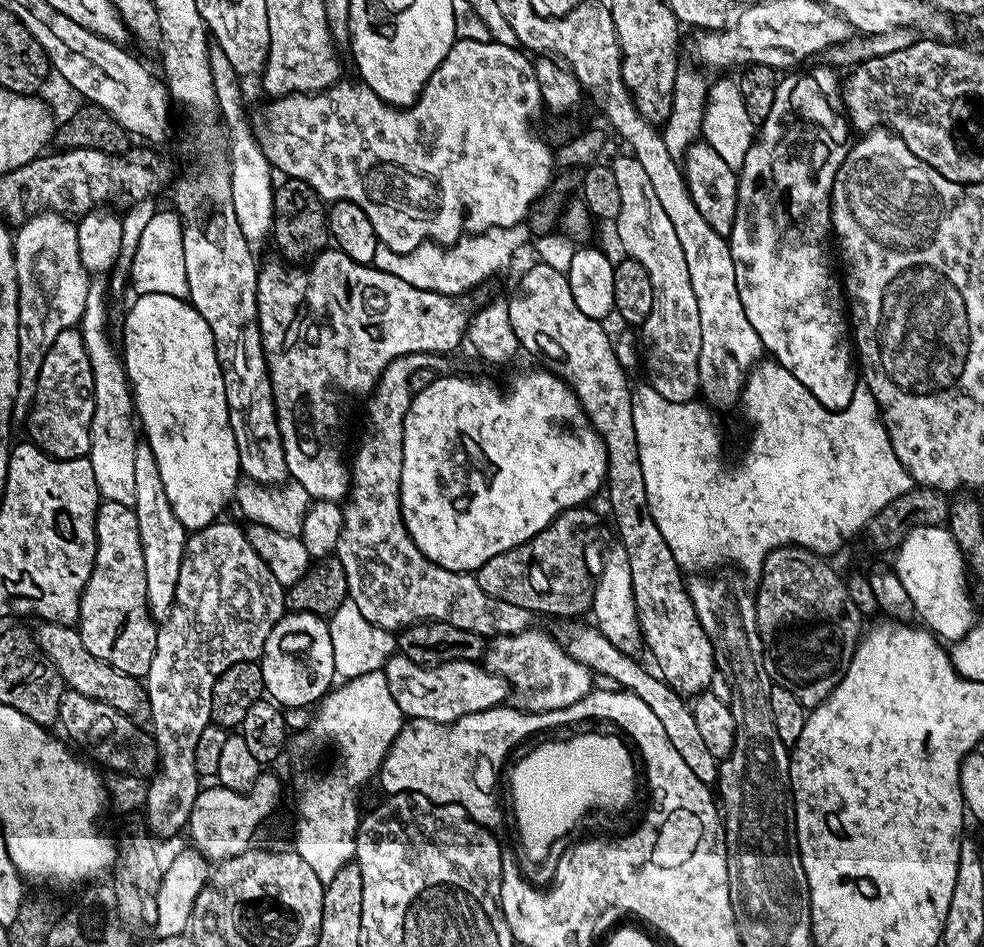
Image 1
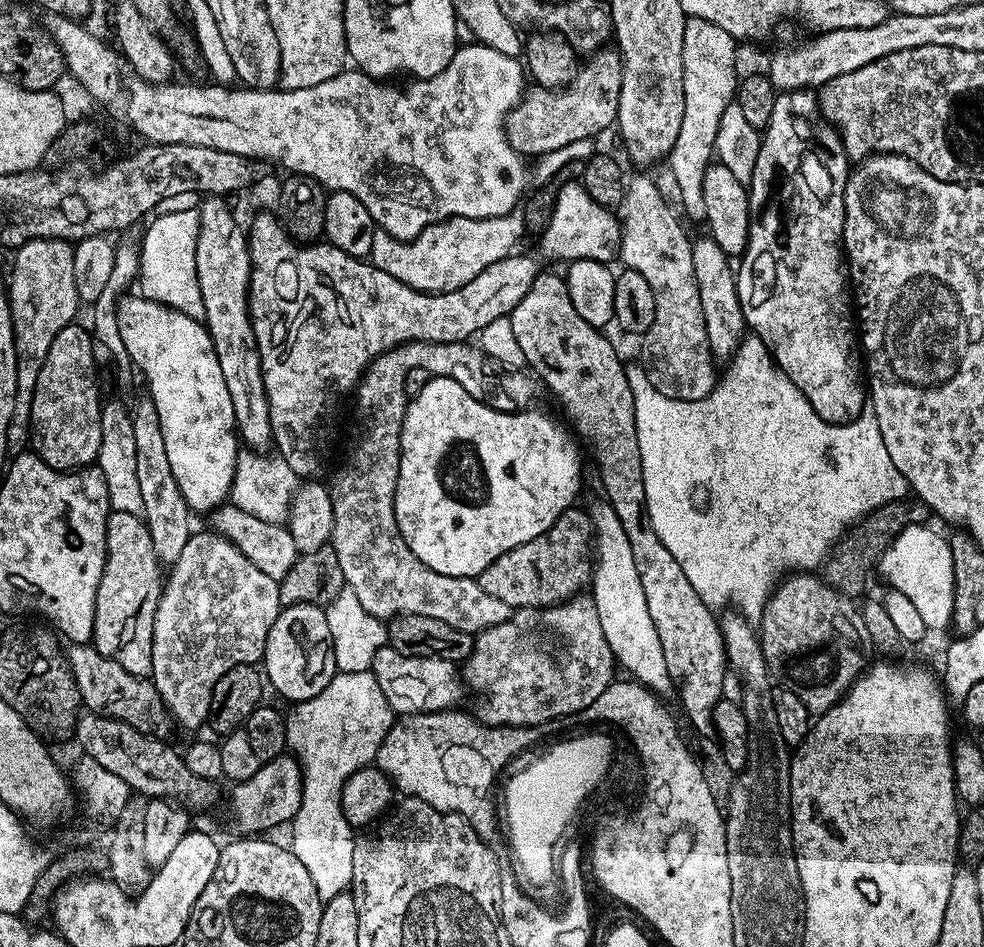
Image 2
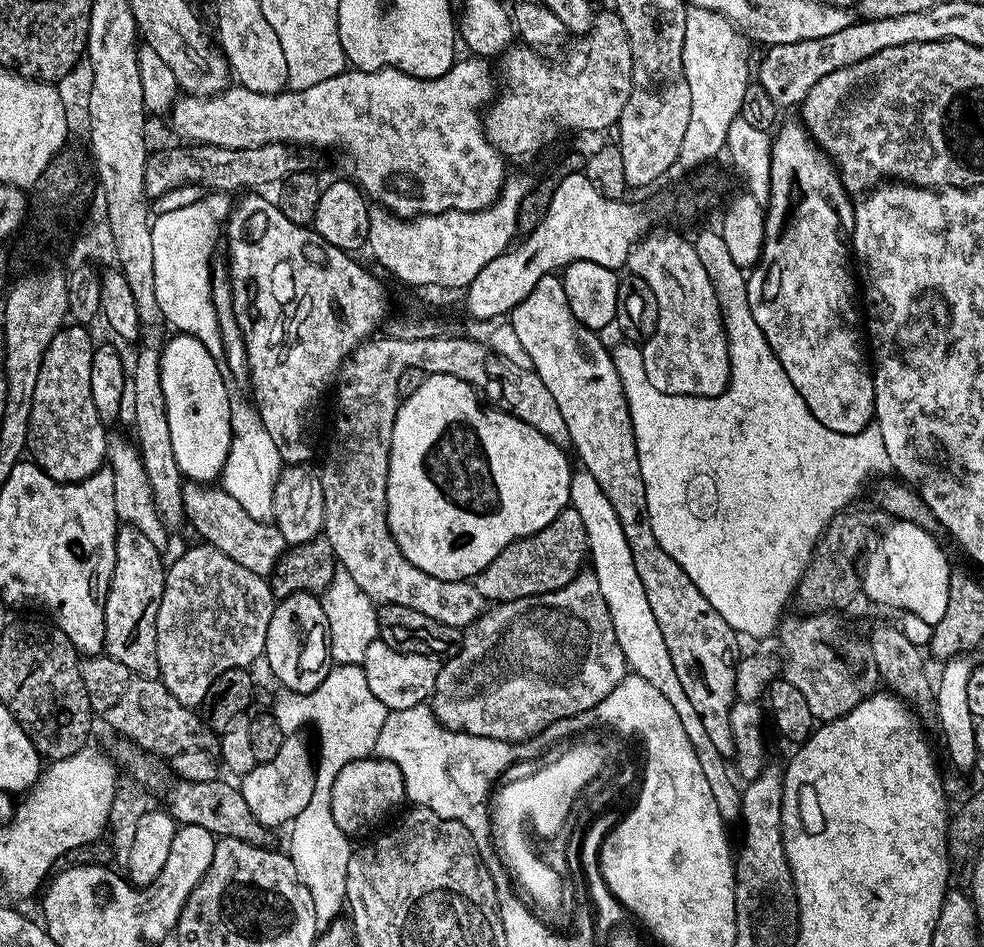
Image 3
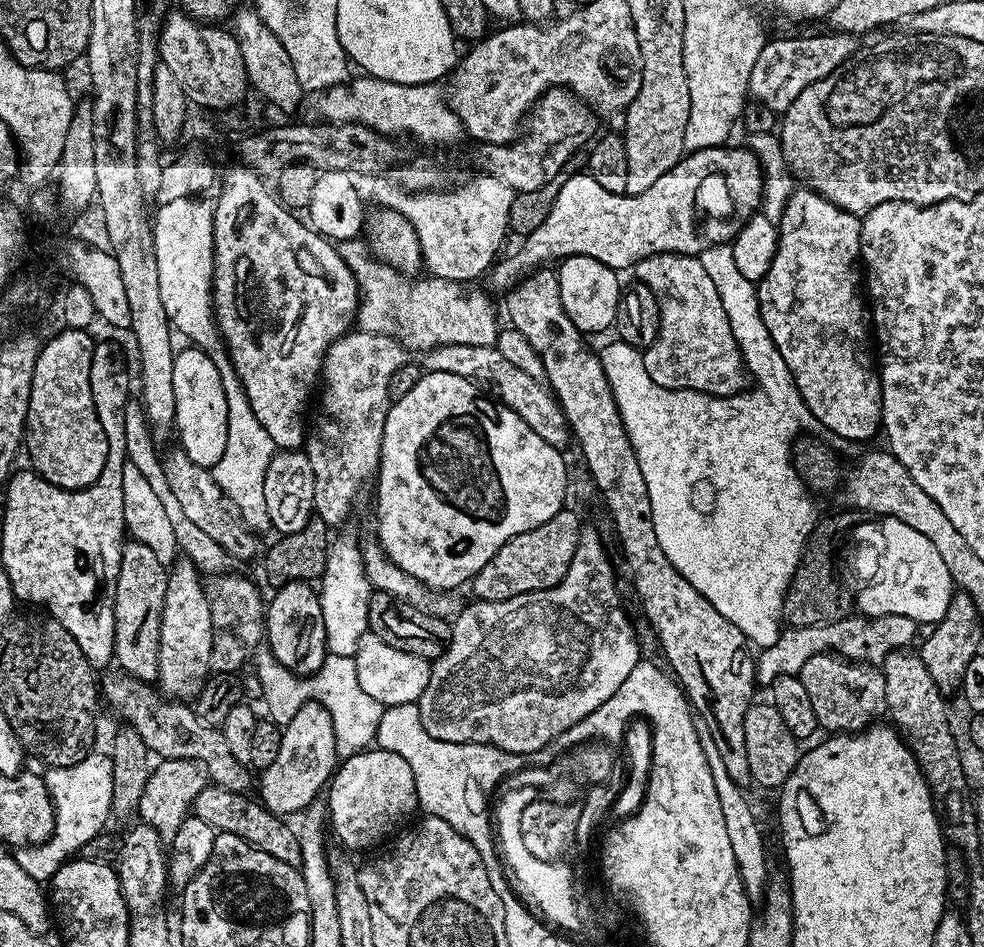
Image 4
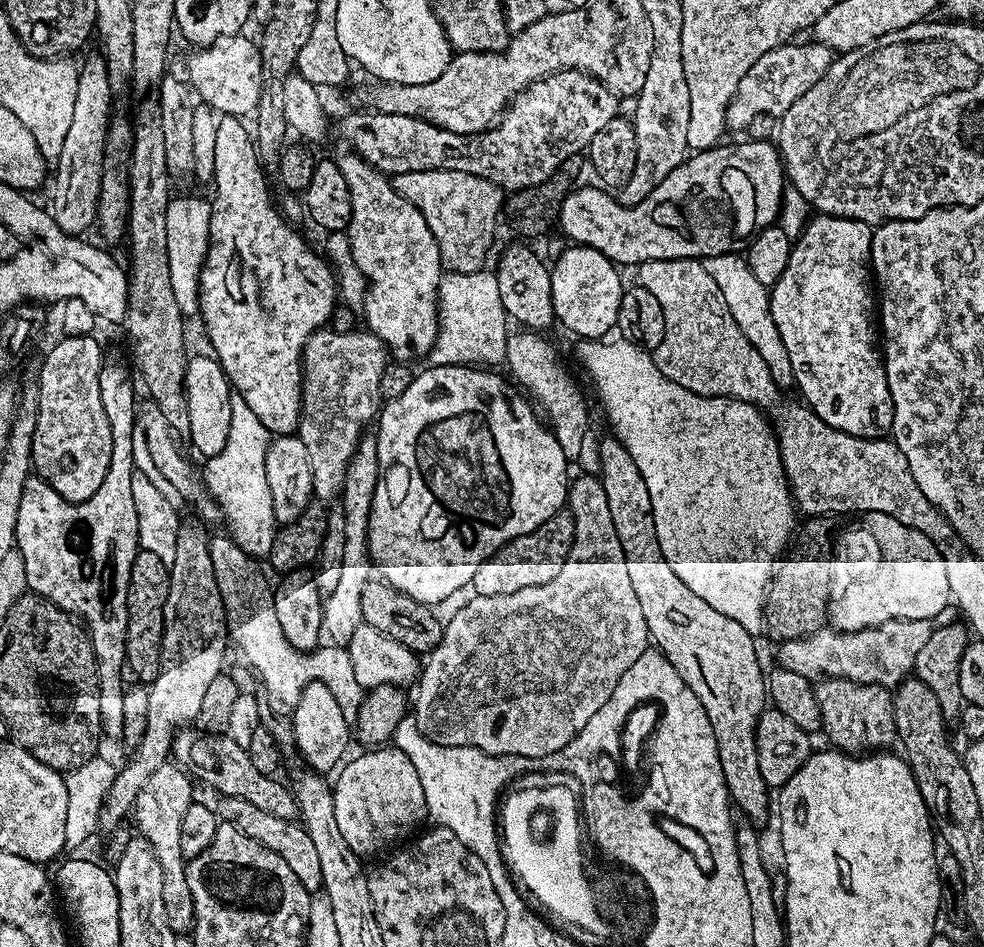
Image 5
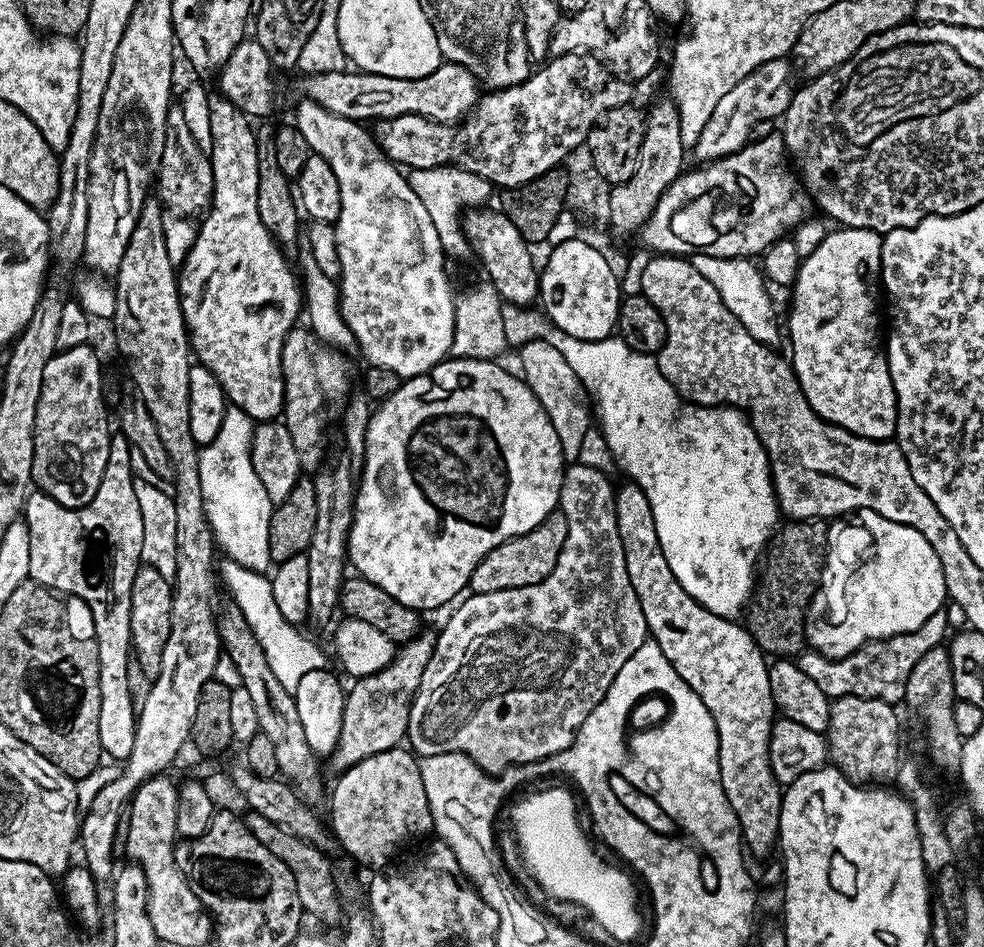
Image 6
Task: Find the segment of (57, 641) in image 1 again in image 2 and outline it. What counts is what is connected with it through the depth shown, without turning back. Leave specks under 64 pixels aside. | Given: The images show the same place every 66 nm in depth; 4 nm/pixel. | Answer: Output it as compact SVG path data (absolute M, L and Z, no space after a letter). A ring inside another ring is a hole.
M91 643L72 644L66 655L72 677L80 691L83 707L89 713L121 720L140 732L149 734L155 733L156 727L164 728L170 724L170 717L151 679L122 670L118 662L103 656Z

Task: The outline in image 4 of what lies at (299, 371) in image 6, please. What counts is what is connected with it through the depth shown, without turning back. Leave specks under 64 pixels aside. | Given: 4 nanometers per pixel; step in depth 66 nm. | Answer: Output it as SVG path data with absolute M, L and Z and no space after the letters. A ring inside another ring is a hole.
M357 330L345 332L324 351L320 417L307 433L306 451L314 469L312 507L330 526L345 523L364 480L371 481L380 471L382 430L386 430L386 414L392 403L390 378L409 360L409 353L394 337Z

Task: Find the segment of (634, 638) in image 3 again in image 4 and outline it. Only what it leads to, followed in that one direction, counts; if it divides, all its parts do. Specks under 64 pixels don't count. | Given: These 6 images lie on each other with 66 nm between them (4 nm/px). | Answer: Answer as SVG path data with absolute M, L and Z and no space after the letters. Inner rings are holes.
M706 734L701 735L700 744L710 766L710 774L714 778L714 790L718 790L718 806L722 806L722 819L726 822L726 834L730 838L730 846L734 850L734 862L738 866L740 881L749 901L760 902L764 898L764 890L768 887L770 871L764 854L764 840L760 834L760 826L756 822L756 812L750 801L744 797L745 789L726 774L726 766L722 766L722 758L718 758L718 746Z

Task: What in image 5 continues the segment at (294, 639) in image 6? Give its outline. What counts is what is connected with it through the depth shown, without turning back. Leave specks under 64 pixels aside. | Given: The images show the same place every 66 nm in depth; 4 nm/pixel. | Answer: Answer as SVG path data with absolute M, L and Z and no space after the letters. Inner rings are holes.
M227 534L213 535L208 542L208 553L218 582L220 597L226 613L226 627L231 639L236 639L240 652L244 655L243 663L254 673L255 679L264 683L269 697L277 705L294 706L302 690L311 680L332 682L336 672L351 673L347 651L340 646L317 647L305 654L299 652L290 642L286 642L278 626L274 606L270 602L270 588L262 573L256 569L257 561L237 547L232 537Z

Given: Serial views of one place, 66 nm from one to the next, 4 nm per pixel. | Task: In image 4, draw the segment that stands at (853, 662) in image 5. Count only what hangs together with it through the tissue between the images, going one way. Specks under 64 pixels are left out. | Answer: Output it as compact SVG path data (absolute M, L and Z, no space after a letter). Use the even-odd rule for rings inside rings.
M849 614L834 623L820 624L818 627L785 627L773 646L761 649L754 660L754 676L757 683L764 686L780 676L797 676L815 653L833 652L847 660L857 663L870 663L874 666L881 662L891 651L905 649L910 645L917 632L920 631L916 620L906 618L905 615L866 616L863 614Z

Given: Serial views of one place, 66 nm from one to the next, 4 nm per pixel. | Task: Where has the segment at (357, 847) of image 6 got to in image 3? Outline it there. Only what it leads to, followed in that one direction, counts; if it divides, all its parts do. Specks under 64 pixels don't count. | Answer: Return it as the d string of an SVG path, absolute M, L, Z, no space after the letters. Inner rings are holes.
M365 758L355 760L342 770L338 770L338 778L334 778L332 791L332 809L334 822L338 822L338 830L342 830L350 838L356 838L359 832L367 830L371 824L384 820L400 803L405 803L404 779L402 770L389 760Z

